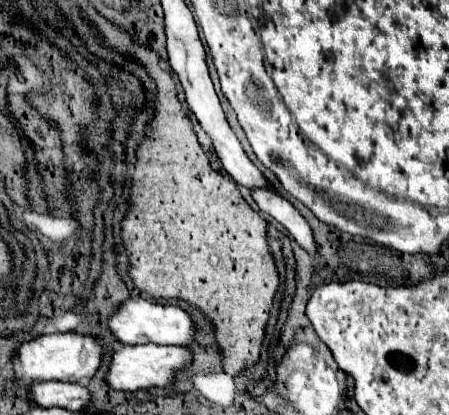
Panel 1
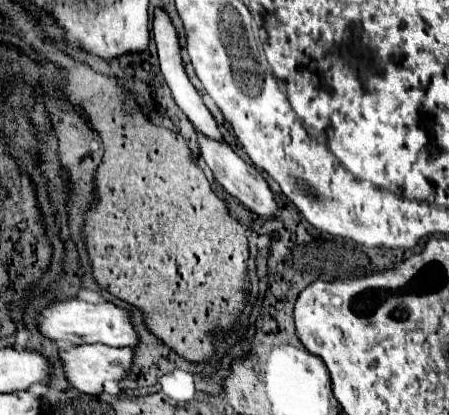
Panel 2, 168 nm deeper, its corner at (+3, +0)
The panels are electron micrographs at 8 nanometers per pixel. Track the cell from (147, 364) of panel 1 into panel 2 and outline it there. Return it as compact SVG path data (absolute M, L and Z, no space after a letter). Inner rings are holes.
M82 344L68 352L62 350L60 356L64 360L64 370L66 370L66 378L68 378L70 386L74 386L86 394L100 394L104 388L104 382L108 382L108 380L122 382L130 376L130 368L136 358L136 352L132 348L110 348L104 344Z

